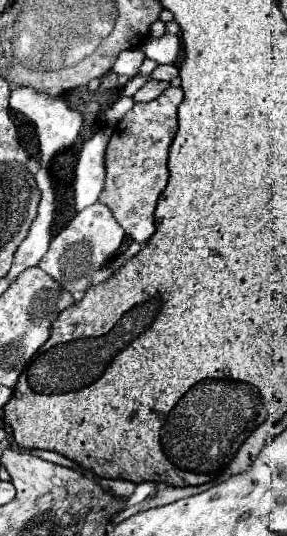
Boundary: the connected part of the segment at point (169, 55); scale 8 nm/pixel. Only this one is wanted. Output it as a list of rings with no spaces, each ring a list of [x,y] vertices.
[[[165,33],[163,37],[149,37],[149,41],[143,43],[143,53],[157,61],[157,63],[175,63],[181,51],[181,41],[173,33]]]

